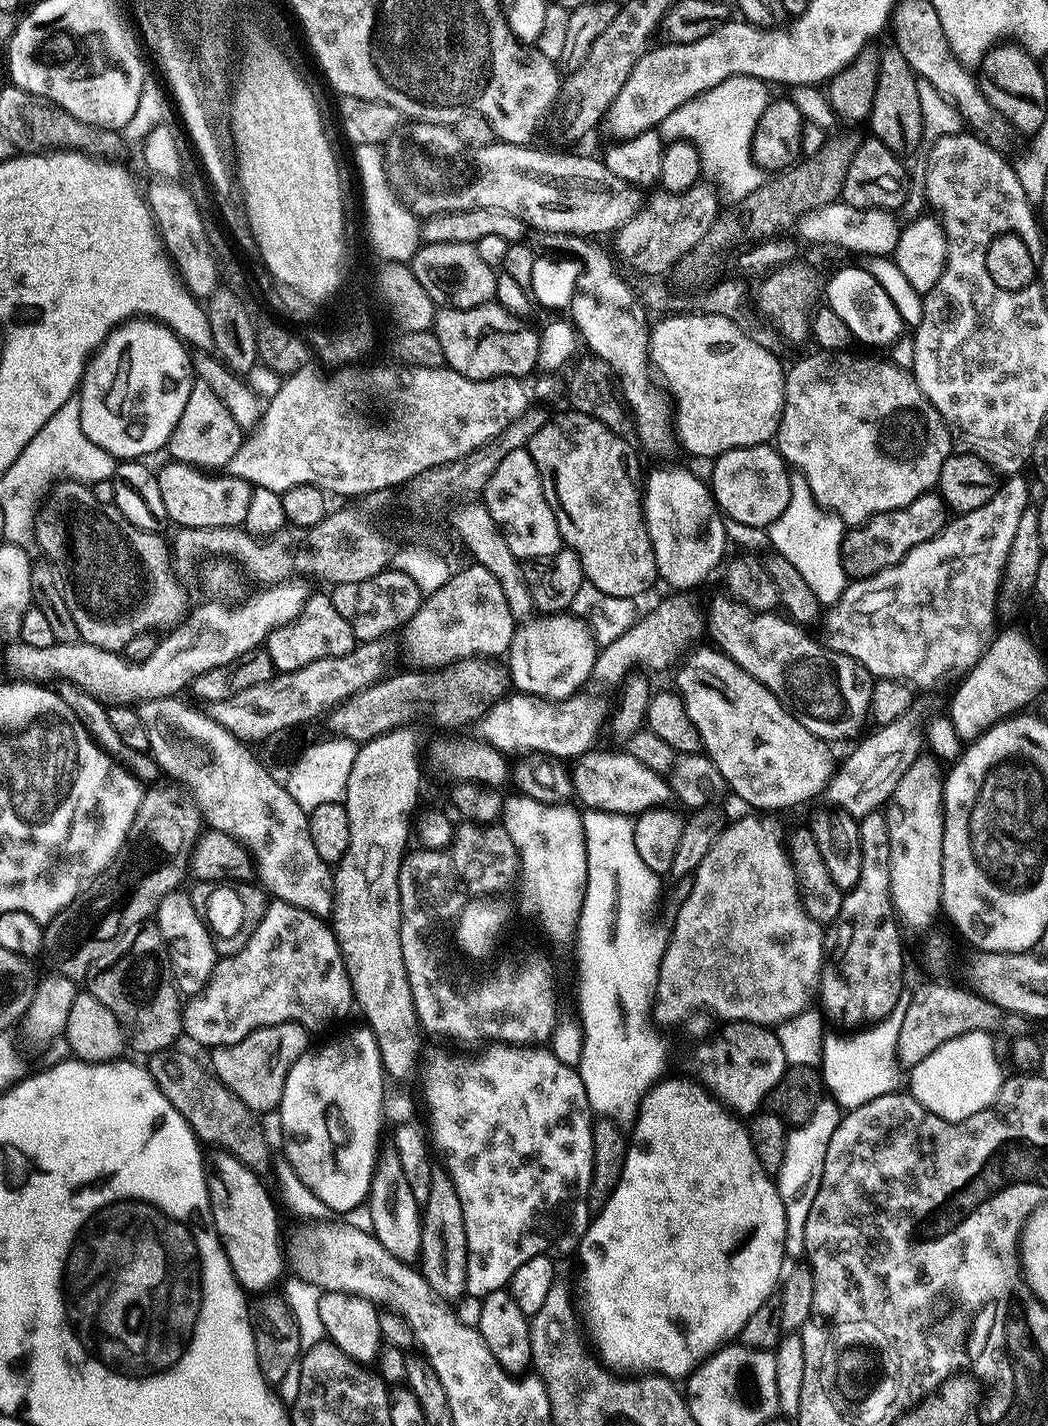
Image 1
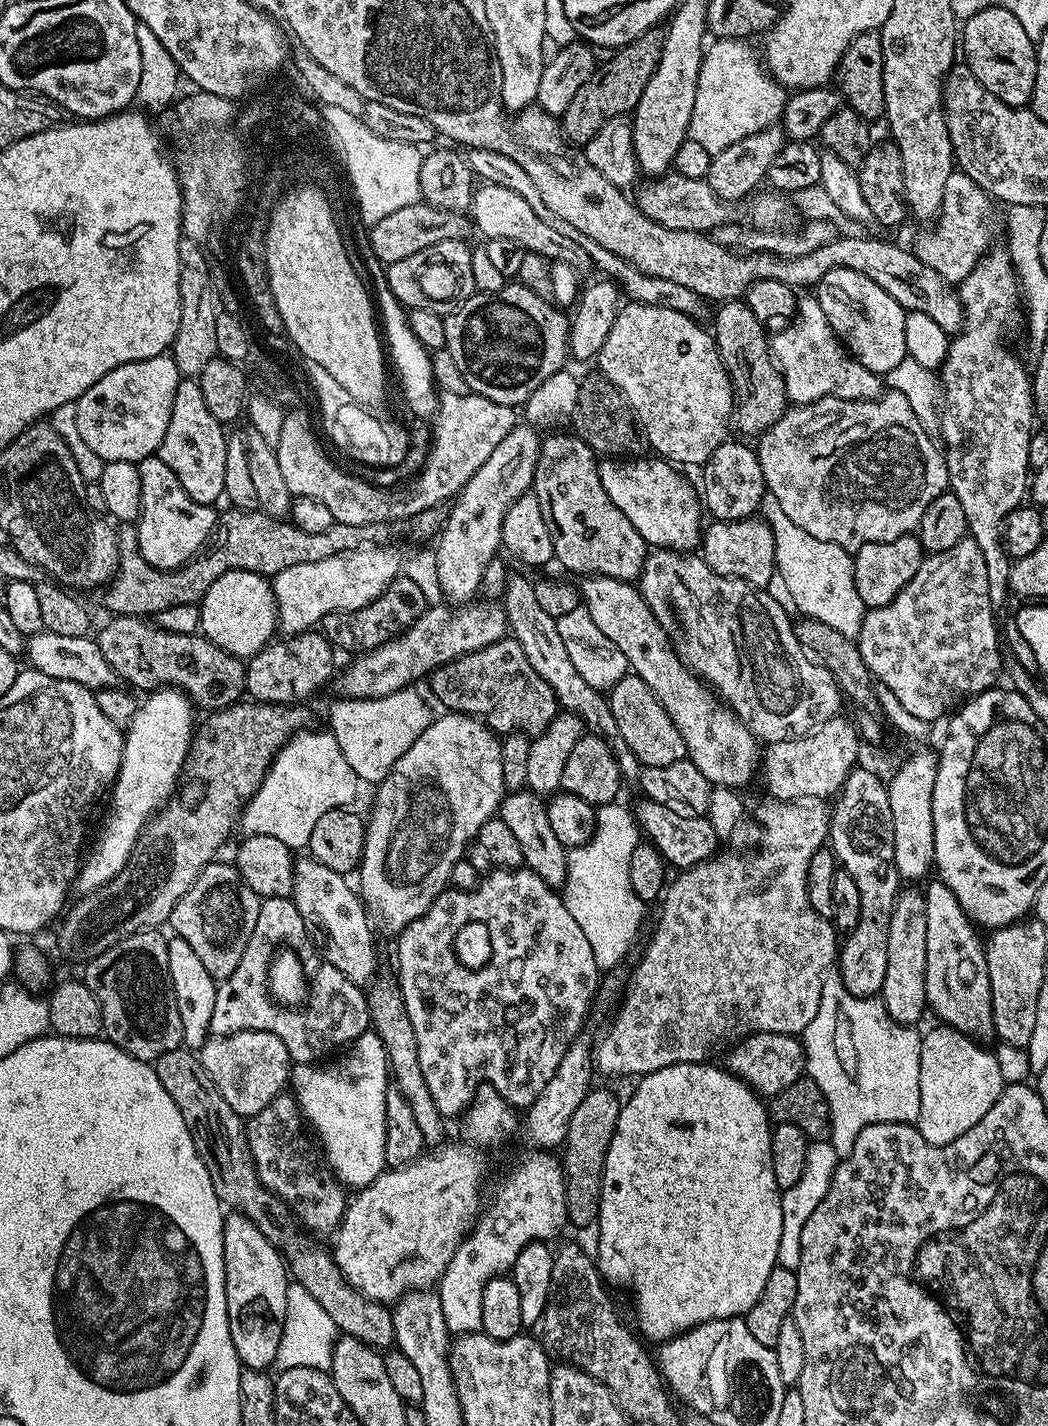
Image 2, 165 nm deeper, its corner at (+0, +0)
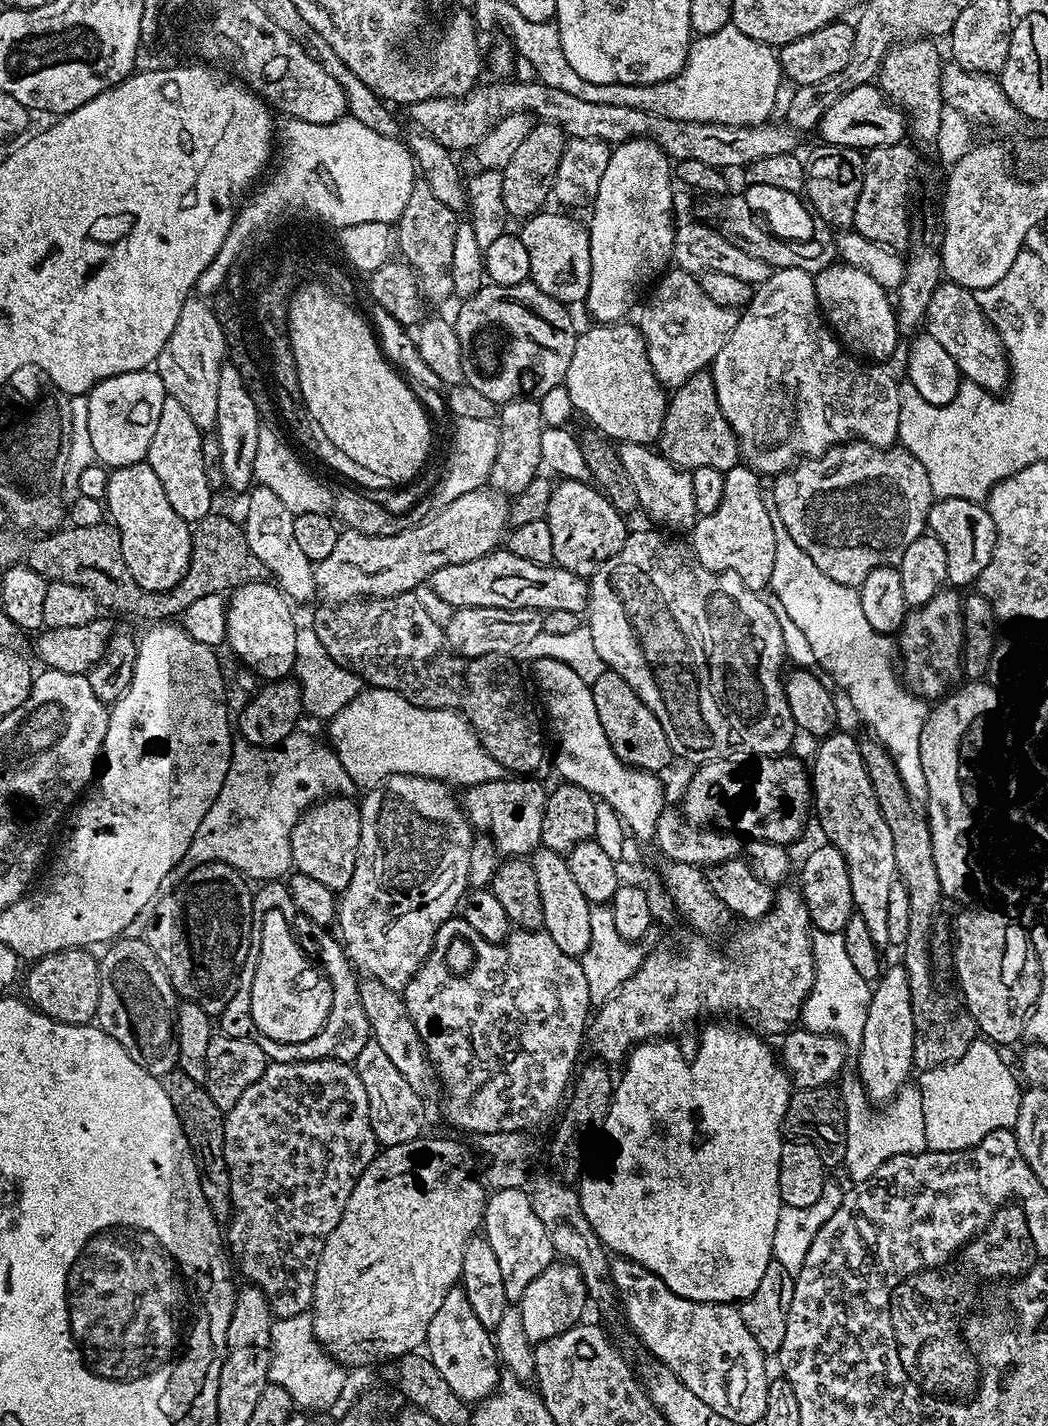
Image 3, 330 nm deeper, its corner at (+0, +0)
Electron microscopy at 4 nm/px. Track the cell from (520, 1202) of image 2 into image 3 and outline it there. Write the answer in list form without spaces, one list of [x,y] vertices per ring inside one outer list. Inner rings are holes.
[[[460,1286],[450,1289],[430,1321],[426,1355],[438,1374],[446,1378],[446,1386],[450,1386],[450,1390],[454,1390],[454,1394],[465,1402],[479,1402],[491,1396],[502,1379],[493,1333],[484,1328],[482,1322],[478,1322],[478,1314],[474,1314]]]

